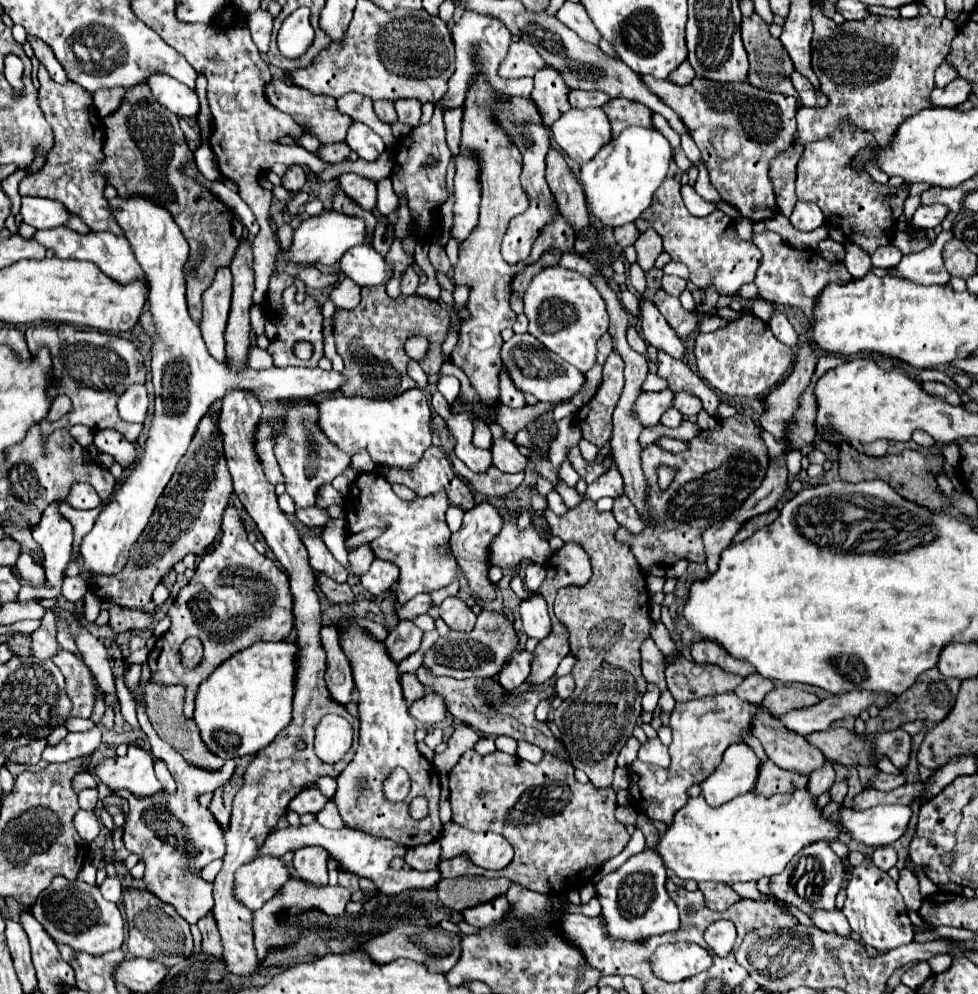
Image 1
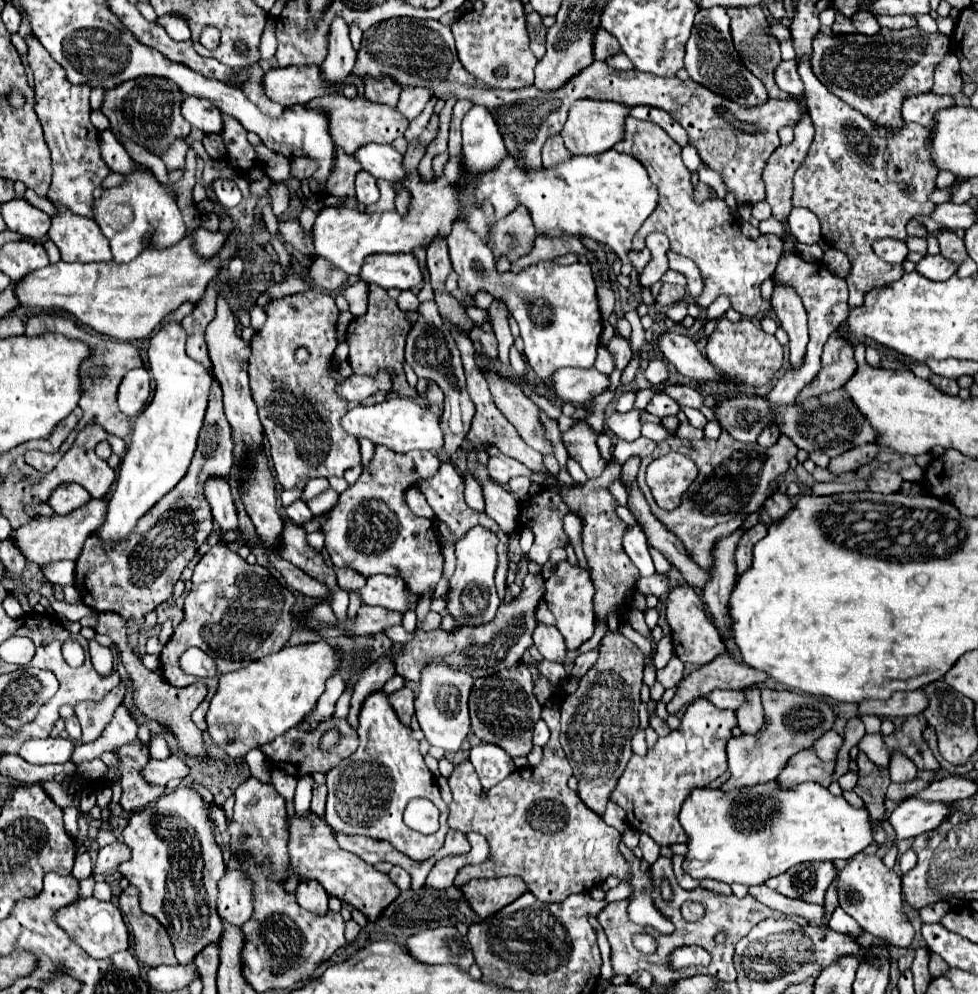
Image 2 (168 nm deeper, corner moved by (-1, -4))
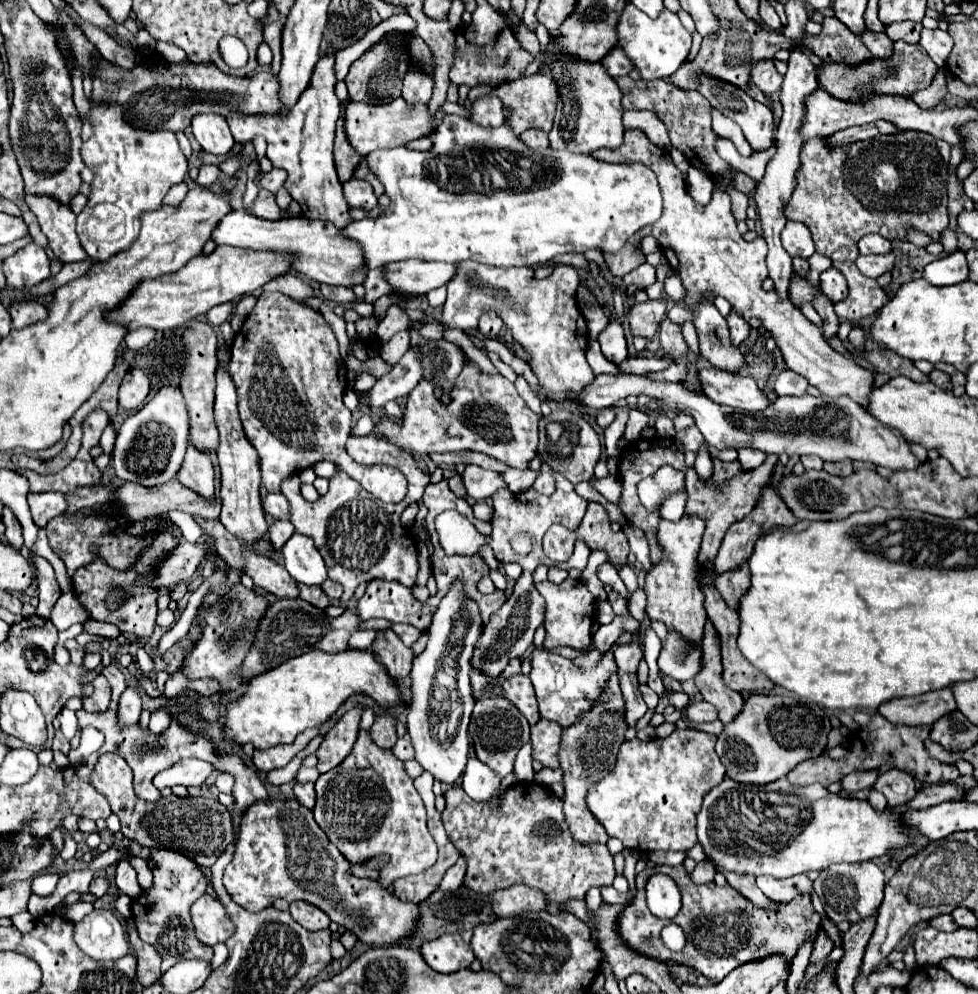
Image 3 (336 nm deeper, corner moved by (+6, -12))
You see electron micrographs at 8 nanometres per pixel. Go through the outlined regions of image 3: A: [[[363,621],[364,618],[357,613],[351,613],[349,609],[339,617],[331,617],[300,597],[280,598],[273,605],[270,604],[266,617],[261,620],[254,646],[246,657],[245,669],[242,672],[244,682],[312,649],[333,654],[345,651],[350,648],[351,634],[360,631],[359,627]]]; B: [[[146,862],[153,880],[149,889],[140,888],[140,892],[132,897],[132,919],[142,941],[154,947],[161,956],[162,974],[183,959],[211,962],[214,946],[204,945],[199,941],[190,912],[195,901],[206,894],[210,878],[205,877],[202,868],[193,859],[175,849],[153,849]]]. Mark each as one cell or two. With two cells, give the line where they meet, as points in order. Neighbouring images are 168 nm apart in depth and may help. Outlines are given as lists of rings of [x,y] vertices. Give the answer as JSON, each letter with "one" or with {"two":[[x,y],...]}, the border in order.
{"A":"one","B":"one"}

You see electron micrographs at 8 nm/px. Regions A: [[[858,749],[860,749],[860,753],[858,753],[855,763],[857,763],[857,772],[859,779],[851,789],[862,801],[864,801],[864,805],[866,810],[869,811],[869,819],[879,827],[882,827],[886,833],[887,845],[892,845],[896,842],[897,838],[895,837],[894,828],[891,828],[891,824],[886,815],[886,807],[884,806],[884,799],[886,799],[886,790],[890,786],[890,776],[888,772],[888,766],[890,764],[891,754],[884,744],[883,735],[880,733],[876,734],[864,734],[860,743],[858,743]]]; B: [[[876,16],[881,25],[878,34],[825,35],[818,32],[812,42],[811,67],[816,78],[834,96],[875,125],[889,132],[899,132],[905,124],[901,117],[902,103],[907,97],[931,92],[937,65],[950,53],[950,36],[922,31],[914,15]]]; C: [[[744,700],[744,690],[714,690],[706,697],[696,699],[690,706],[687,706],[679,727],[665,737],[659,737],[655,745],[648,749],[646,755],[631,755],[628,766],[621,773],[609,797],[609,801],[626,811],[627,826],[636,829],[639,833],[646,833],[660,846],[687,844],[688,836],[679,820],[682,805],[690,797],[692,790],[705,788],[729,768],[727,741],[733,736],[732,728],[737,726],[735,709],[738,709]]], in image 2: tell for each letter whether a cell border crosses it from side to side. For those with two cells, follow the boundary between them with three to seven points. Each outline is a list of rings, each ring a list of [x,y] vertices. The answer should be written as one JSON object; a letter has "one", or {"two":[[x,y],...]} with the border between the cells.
{"A":{"two":[[860,752],[863,752],[874,764],[887,768]]},"B":{"two":[[916,26],[899,29],[881,28]]},"C":{"two":[[704,697],[718,708],[727,708],[734,711]]}}

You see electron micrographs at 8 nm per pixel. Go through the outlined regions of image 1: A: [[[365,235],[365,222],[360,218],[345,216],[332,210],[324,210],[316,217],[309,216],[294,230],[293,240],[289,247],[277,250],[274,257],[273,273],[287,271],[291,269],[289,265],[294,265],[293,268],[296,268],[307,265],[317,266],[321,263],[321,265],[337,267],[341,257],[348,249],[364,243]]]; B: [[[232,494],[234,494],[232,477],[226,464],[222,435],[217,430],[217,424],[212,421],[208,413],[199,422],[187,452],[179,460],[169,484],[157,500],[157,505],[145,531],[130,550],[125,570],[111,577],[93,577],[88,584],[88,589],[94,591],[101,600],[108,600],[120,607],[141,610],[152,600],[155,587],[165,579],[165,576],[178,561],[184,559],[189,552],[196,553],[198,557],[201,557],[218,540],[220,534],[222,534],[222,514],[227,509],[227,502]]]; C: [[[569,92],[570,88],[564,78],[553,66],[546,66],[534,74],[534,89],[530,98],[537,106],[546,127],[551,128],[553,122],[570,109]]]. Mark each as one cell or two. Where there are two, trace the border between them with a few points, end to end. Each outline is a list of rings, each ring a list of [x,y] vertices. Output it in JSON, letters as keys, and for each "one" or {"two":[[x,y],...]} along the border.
{"A":"one","B":"one","C":"one"}

